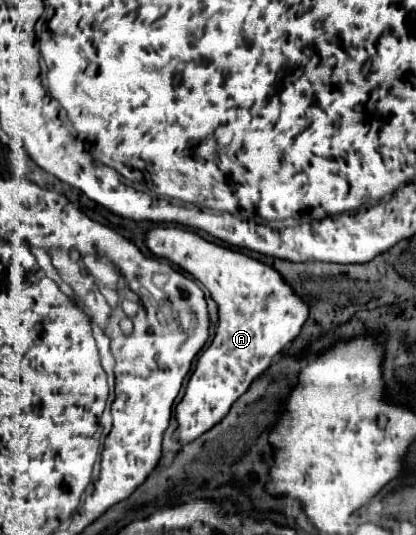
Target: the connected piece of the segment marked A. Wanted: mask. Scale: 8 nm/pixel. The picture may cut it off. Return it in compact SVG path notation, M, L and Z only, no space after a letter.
M159 225L145 233L145 243L155 257L167 259L199 279L219 307L215 339L199 357L185 395L175 407L177 439L185 445L217 425L249 385L269 369L273 357L279 355L287 343L297 339L301 333L301 321L297 325L297 317L305 319L309 307L295 295L291 283L287 283L273 267L241 251L211 243L187 229Z

